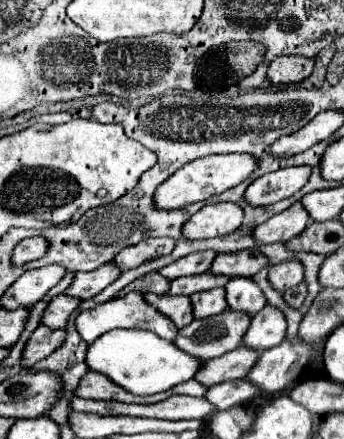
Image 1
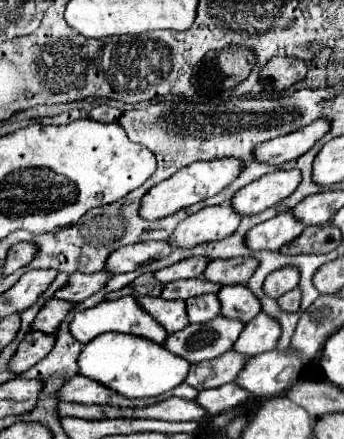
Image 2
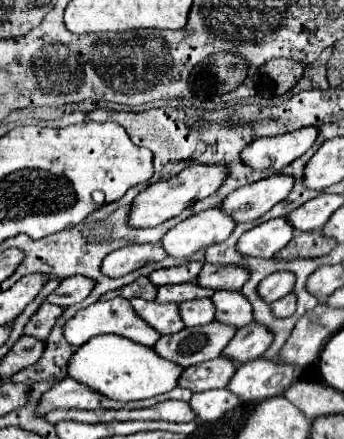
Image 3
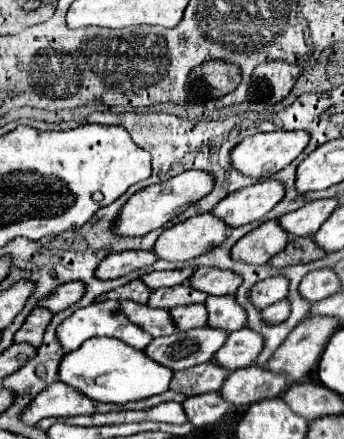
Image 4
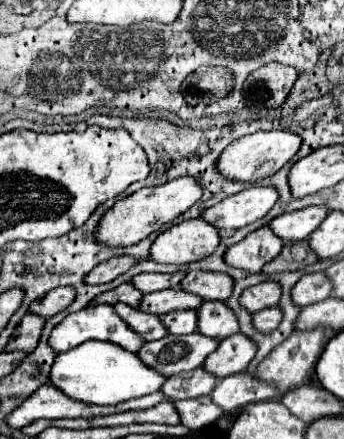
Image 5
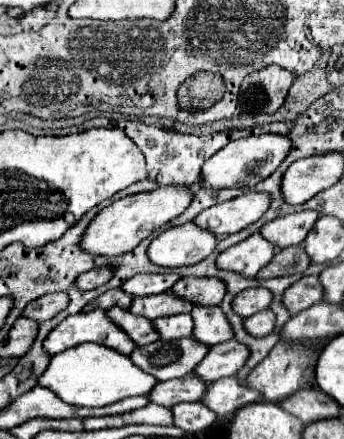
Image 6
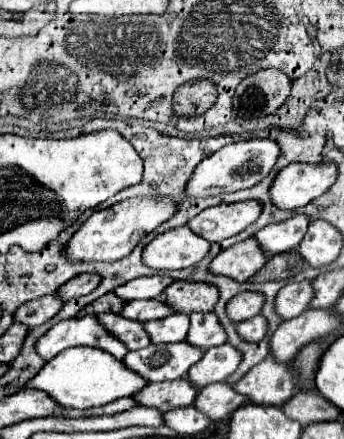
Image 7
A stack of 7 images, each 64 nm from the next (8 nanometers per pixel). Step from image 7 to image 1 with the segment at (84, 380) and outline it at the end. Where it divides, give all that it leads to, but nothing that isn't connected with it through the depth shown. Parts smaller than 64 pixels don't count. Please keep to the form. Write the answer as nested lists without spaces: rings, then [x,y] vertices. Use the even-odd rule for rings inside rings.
[[[112,330],[96,338],[88,346],[86,364],[88,364],[88,370],[108,376],[120,388],[136,396],[150,396],[150,394],[170,390],[176,384],[190,380],[202,362],[194,356],[188,356],[186,352],[180,352],[172,342],[166,342],[152,332]]]

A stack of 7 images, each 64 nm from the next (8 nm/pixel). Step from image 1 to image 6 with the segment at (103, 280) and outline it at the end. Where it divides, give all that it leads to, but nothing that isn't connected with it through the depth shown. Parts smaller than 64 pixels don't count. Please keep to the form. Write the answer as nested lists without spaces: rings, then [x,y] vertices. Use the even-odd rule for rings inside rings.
[[[54,292],[54,294],[44,294],[32,302],[28,302],[28,306],[22,310],[24,318],[36,320],[38,324],[44,320],[54,318],[58,312],[62,312],[68,306],[68,294],[66,292]]]

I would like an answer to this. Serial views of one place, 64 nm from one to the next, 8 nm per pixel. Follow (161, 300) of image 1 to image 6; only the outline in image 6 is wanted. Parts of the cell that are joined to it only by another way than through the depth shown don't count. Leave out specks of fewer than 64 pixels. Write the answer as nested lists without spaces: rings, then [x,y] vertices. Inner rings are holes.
[[[116,306],[110,308],[106,312],[106,316],[110,316],[112,322],[116,326],[120,326],[124,332],[128,332],[128,338],[136,346],[146,346],[146,344],[152,344],[152,342],[158,340],[158,334],[152,328],[152,322],[142,318],[142,316],[134,316],[128,310],[122,310],[122,308],[116,308]]]

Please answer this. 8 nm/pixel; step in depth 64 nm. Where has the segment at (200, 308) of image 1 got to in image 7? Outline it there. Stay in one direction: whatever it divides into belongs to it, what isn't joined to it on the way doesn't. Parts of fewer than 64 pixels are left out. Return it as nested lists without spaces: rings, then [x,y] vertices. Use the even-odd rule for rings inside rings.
[[[172,314],[164,320],[150,320],[144,324],[148,336],[152,336],[152,344],[172,344],[182,342],[186,338],[190,324],[186,314]]]

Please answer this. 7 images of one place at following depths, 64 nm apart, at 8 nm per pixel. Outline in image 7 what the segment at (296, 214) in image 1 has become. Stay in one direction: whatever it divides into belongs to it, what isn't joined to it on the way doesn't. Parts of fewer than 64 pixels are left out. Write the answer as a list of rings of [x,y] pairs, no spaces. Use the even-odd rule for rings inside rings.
[[[248,238],[220,252],[212,260],[208,270],[216,276],[228,276],[236,282],[246,282],[250,276],[254,276],[260,270],[264,262],[266,262],[264,252],[260,252],[260,246],[256,244],[256,240]]]

